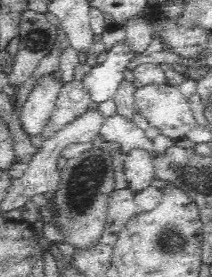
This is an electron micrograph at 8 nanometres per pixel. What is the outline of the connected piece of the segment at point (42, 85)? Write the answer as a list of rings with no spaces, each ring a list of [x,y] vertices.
[[[46,74],[37,81],[24,105],[17,112],[23,131],[34,142],[44,133],[44,127],[48,125],[60,87],[62,83],[56,82],[50,74]]]

